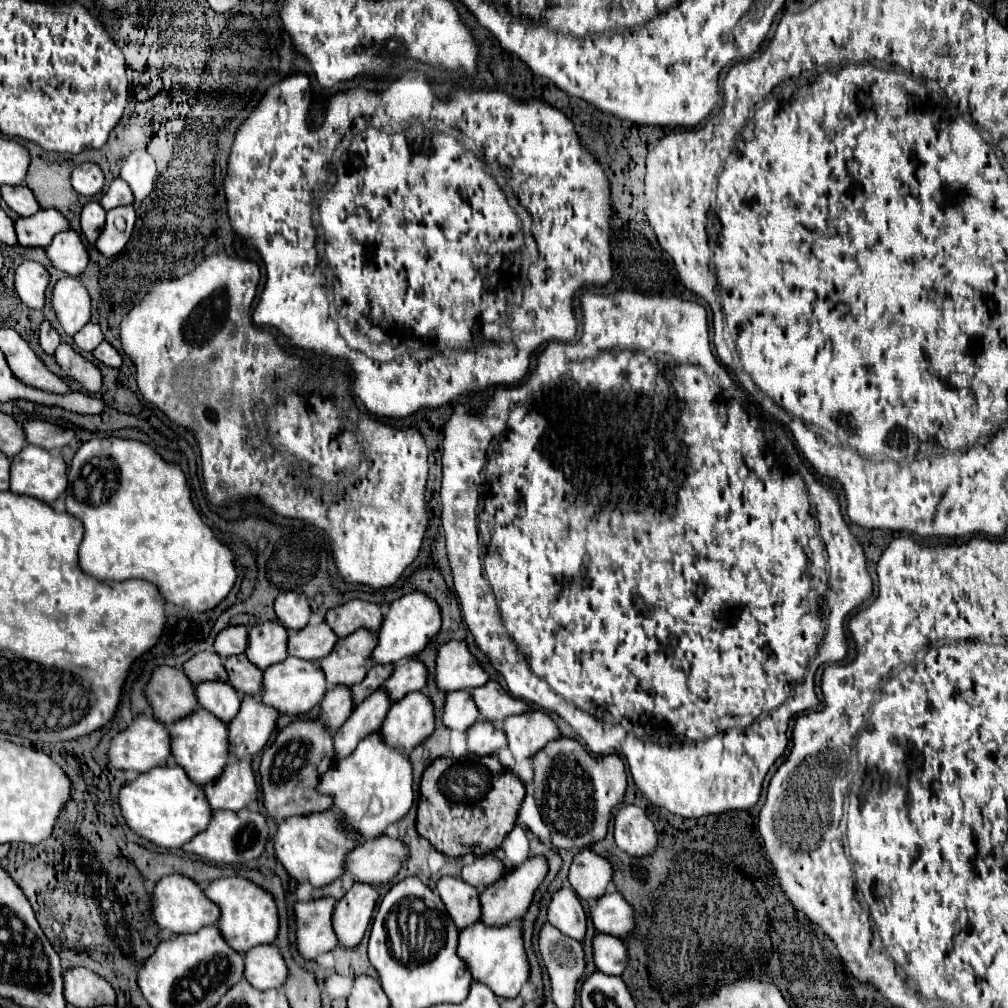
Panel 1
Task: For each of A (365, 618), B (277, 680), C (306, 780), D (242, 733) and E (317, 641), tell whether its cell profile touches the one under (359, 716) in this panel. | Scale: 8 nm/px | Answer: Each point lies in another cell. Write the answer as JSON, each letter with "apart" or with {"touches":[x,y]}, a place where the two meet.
{"A":"apart","B":"apart","C":{"touches":[333,746]},"D":"apart","E":"apart"}

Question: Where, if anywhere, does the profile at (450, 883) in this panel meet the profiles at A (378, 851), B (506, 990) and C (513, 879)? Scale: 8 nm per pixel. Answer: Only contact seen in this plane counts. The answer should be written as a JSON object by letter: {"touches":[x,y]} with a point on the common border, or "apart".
{"A":"apart","B":{"touches":[469,926]},"C":{"touches":[479,905]}}

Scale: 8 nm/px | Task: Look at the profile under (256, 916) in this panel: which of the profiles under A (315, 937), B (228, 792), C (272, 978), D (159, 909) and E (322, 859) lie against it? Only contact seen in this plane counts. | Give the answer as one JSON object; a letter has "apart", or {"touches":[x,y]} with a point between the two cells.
{"A":"apart","B":"apart","C":{"touches":[258,945]},"D":{"touches":[212,903]},"E":"apart"}

